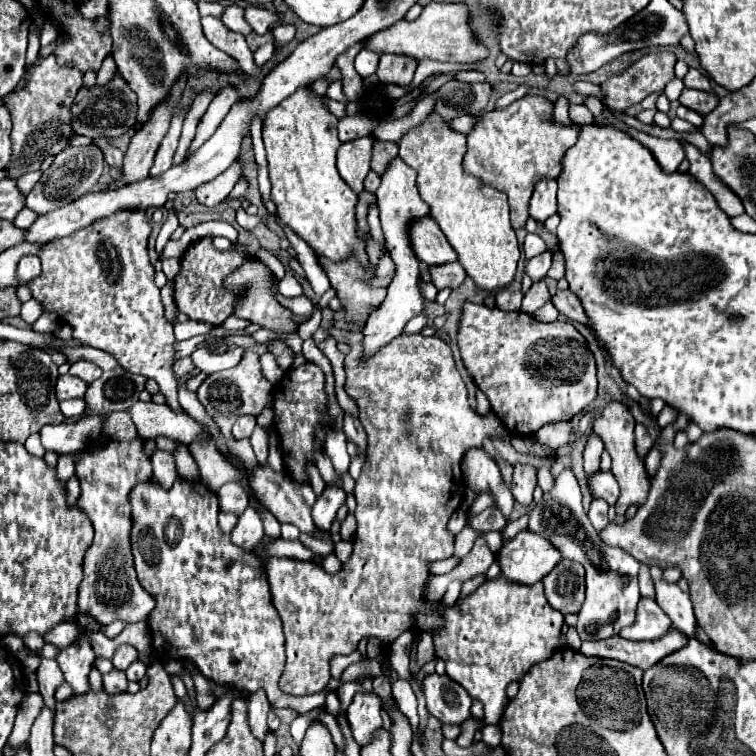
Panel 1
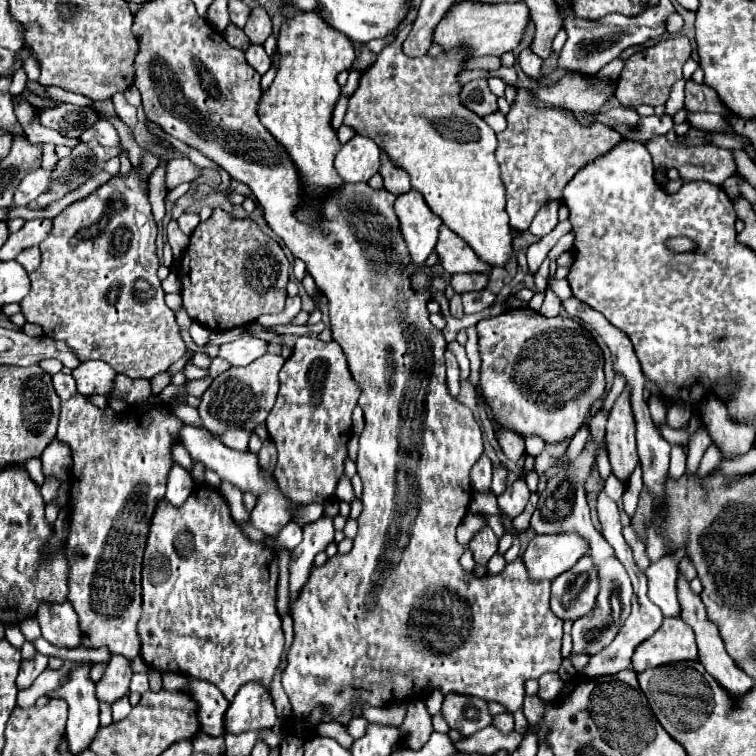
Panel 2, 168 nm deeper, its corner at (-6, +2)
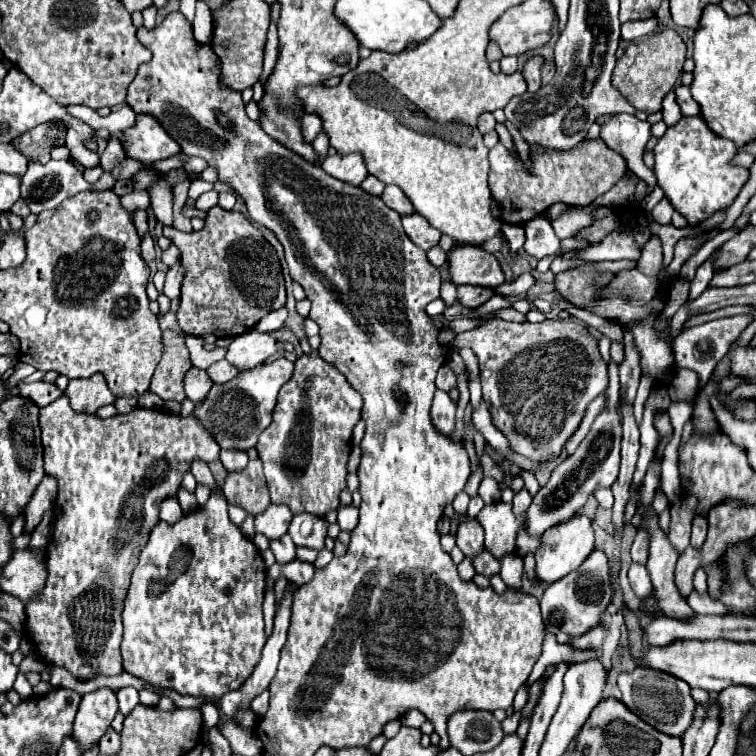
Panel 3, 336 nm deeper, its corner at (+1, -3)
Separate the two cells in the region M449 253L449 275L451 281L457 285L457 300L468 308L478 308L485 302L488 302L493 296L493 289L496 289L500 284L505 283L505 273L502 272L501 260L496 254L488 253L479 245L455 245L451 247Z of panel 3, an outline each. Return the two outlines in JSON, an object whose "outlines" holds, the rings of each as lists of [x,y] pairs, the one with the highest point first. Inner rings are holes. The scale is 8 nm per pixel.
{"outlines":[[[[455,245],[449,253],[449,275],[456,285],[482,286],[496,289],[505,283],[501,260],[496,254],[488,253],[479,245]]],[[[457,285],[457,300],[468,308],[478,308],[493,296],[493,289],[482,286]]]]}

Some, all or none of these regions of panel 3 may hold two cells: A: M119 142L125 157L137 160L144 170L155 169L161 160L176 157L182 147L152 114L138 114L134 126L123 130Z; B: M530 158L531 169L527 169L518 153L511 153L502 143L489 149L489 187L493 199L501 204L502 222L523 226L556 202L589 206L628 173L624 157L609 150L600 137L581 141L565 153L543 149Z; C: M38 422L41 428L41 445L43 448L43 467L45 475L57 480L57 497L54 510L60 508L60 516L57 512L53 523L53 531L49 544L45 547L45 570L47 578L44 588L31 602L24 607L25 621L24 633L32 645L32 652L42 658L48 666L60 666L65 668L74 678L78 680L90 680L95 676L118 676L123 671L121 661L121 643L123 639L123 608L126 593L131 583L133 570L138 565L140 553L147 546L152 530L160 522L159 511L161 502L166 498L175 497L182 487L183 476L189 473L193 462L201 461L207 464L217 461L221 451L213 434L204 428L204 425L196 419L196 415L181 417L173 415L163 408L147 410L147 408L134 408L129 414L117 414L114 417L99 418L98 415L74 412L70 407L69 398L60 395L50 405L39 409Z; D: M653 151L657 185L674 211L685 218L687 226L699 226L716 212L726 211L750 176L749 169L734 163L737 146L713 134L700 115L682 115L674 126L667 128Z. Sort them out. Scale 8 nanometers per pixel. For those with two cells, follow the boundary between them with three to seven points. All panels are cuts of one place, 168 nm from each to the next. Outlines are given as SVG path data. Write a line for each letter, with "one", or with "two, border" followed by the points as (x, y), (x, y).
A: one
B: one
C: one
D: one

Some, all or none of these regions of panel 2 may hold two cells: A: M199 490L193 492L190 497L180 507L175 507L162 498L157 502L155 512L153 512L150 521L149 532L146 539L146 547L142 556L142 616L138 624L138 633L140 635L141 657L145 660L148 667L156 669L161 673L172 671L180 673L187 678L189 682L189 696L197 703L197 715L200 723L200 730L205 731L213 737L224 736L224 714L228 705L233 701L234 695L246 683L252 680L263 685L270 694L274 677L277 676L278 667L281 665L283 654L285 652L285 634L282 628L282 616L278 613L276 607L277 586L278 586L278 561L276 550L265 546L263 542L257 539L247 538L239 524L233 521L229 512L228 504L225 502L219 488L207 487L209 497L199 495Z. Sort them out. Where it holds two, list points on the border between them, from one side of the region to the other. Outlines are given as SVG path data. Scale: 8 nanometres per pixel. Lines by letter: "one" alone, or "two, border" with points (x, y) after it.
A: two, border (184, 675), (189, 674), (196, 678), (209, 680), (230, 701)

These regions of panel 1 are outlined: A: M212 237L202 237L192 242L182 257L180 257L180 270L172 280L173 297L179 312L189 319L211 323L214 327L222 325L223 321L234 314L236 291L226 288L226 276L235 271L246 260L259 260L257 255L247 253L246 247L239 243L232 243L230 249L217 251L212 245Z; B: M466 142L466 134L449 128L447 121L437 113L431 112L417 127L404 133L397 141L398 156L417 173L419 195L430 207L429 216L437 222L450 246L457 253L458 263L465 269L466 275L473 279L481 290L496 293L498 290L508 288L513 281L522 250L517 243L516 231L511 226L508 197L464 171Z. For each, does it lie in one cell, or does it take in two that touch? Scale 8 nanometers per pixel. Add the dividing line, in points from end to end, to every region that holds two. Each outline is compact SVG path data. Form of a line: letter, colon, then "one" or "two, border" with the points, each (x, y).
A: one
B: one

